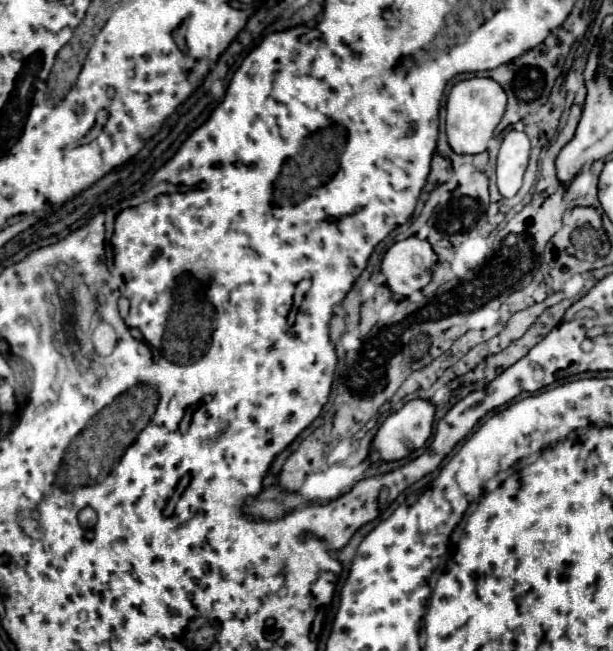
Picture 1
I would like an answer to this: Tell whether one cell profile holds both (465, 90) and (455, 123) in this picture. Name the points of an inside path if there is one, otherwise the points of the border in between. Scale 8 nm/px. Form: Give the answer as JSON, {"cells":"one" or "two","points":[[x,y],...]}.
{"cells":"one","points":[[459,105]]}

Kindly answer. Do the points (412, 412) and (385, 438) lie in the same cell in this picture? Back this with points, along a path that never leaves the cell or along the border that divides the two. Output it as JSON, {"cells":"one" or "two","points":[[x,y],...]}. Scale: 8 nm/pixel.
{"cells":"one","points":[[396,423]]}

